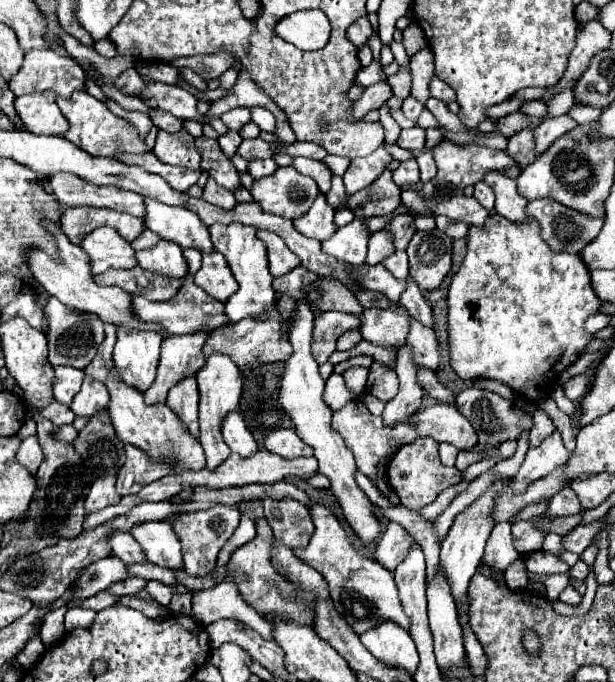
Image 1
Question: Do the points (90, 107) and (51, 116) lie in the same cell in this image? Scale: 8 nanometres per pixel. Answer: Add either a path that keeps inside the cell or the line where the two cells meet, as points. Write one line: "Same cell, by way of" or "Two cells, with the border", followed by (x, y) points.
Two cells, with the border (57, 96), (55, 99), (56, 104), (69, 124), (69, 128), (64, 132), (63, 136)

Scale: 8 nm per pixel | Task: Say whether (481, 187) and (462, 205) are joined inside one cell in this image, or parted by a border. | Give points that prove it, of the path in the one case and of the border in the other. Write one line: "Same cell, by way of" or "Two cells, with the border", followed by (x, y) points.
Two cells, with the border (473, 197), (476, 200), (478, 200), (478, 202), (484, 208), (486, 208), (486, 210), (489, 210), (491, 213)

